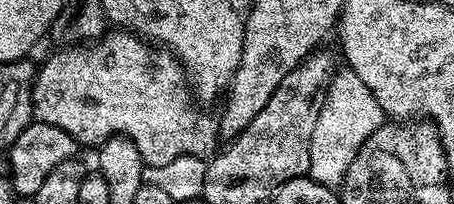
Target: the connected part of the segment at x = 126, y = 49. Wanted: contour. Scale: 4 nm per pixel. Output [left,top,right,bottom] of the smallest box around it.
[31,29,217,167]

